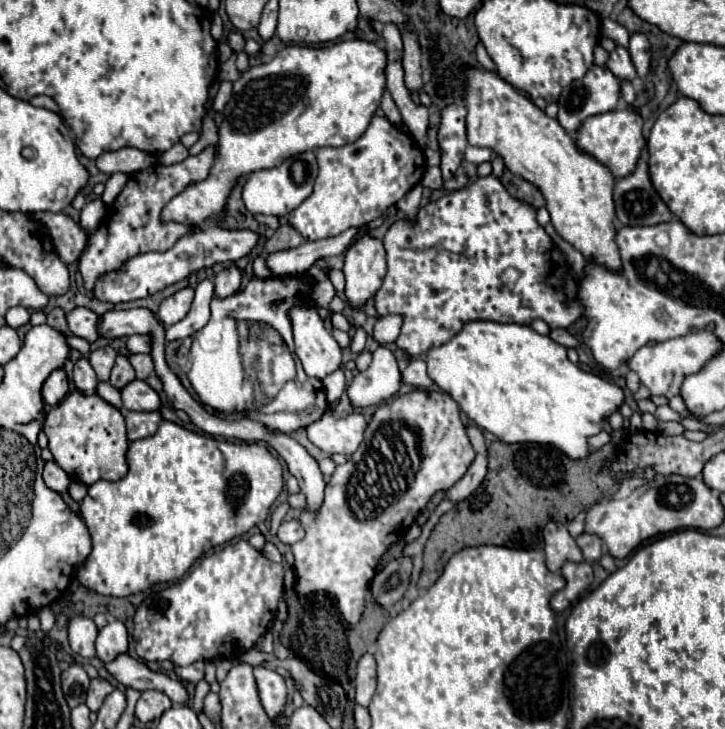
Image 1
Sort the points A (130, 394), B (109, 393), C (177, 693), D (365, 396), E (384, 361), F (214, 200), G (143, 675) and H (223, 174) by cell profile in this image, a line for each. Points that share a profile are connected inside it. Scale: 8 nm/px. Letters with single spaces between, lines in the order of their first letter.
A
B
C G
D E
F H

